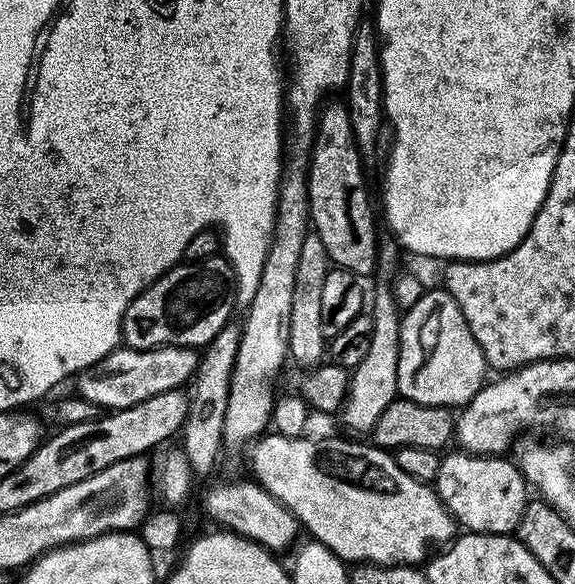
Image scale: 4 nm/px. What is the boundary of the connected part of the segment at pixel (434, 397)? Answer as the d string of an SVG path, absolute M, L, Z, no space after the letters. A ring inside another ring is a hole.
M445 329L441 333L441 344L438 352L428 356L427 363L415 377L401 379L398 394L406 401L422 405L445 405L462 407L468 405L478 395L485 384L483 376L489 373L489 366L477 339L472 336L465 339L455 339L457 333L453 329ZM456 405L456 406L455 406Z

